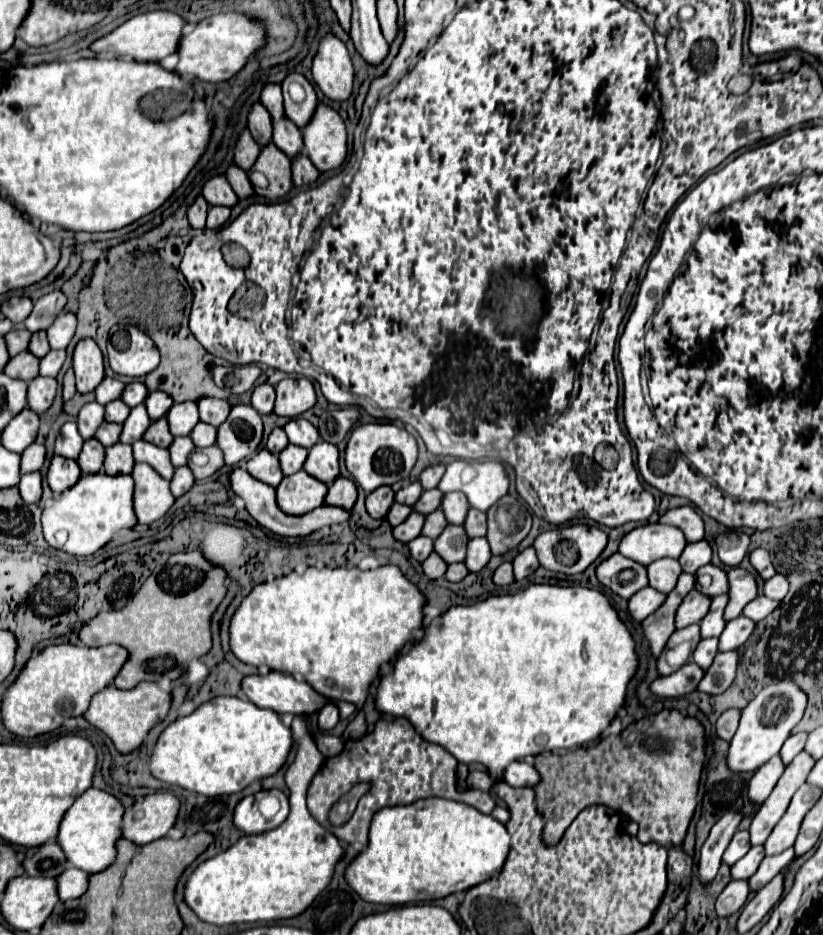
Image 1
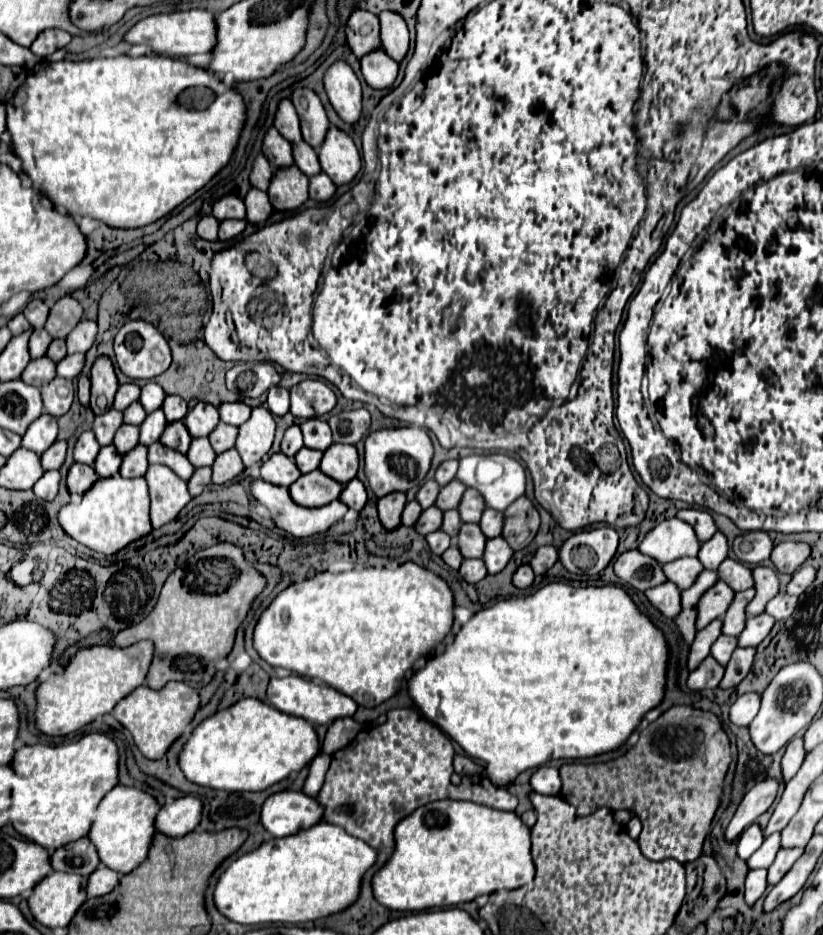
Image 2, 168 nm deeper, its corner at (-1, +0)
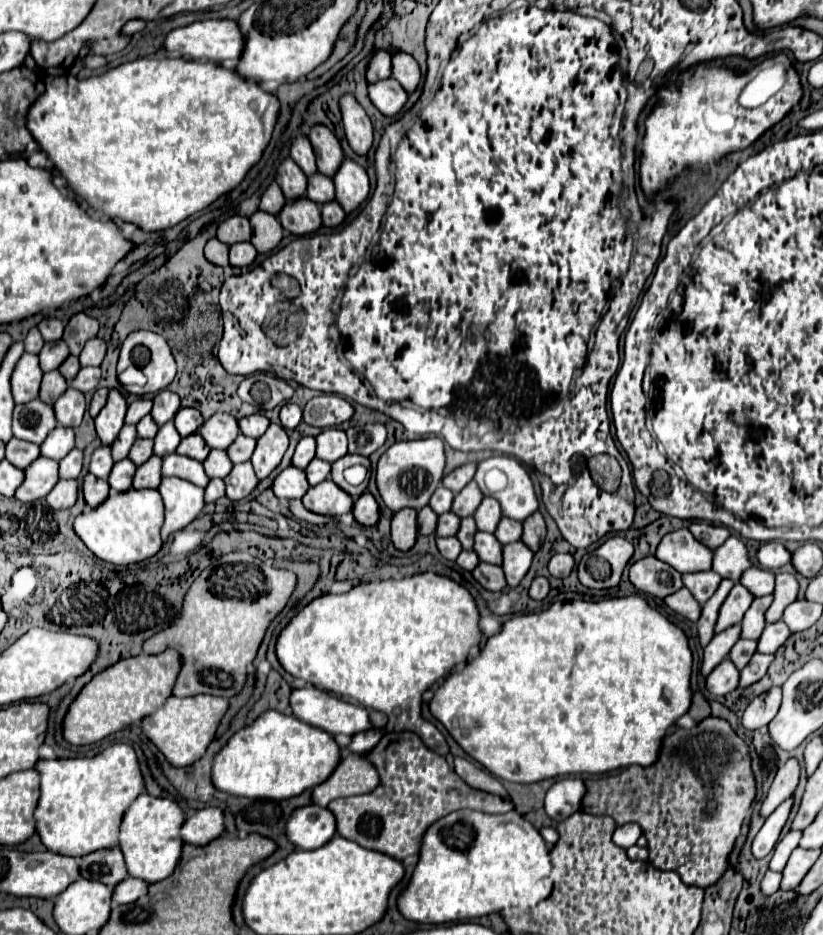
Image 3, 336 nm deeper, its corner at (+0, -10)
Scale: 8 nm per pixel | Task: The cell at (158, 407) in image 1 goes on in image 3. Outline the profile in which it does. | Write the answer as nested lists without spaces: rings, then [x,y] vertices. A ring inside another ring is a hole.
[[[180,408],[174,416],[174,426],[180,436],[194,434],[198,430],[198,426],[202,426],[202,422],[204,422],[204,418],[200,416],[200,412],[196,408]]]

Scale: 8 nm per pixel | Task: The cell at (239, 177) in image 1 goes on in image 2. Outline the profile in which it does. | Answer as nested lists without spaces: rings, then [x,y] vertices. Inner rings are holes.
[[[251,188],[247,192],[245,206],[247,206],[247,222],[251,222],[251,224],[261,224],[261,222],[269,220],[273,214],[269,196],[257,188]]]

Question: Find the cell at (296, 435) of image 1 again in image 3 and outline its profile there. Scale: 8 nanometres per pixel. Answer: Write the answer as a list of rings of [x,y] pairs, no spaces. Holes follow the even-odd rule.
[[[326,428],[314,440],[316,440],[316,458],[320,458],[320,460],[334,462],[348,452],[348,448],[346,448],[348,440],[346,440],[344,430]]]

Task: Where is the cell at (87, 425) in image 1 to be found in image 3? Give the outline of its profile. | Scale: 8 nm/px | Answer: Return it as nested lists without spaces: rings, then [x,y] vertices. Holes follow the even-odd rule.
[[[124,424],[122,430],[120,430],[120,434],[118,434],[118,438],[110,444],[112,458],[114,458],[114,460],[124,460],[124,458],[128,456],[128,450],[130,450],[134,438],[136,438],[136,430],[134,430],[134,426]]]

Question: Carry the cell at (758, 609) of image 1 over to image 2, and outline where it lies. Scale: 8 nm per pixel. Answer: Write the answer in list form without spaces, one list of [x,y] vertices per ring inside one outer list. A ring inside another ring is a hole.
[[[785,592],[777,594],[769,604],[767,604],[767,614],[775,616],[777,620],[787,620],[799,606],[799,598],[797,596],[789,596]]]

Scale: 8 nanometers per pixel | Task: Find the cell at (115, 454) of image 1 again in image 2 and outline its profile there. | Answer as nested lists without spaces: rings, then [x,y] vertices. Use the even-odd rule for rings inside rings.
[[[139,444],[139,446],[135,446],[131,452],[127,452],[123,456],[123,464],[121,464],[119,474],[123,478],[137,478],[137,476],[145,476],[147,474],[147,468],[149,468],[149,462],[147,462],[147,446]]]

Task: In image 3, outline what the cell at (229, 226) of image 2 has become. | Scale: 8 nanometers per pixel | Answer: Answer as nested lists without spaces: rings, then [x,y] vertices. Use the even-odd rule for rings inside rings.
[[[238,242],[238,244],[232,244],[230,246],[230,264],[232,266],[238,266],[238,268],[244,268],[244,266],[250,266],[256,258],[256,248],[250,244],[250,242]]]

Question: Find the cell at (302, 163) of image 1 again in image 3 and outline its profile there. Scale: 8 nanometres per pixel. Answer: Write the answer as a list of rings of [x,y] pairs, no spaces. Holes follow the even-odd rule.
[[[330,200],[330,202],[324,202],[320,206],[320,212],[322,212],[322,224],[328,226],[328,228],[334,228],[338,226],[342,220],[344,220],[344,210],[342,206],[336,202],[336,200]]]

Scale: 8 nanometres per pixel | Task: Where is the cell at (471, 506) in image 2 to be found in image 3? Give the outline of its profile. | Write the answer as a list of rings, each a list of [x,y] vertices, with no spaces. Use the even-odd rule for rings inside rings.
[[[482,498],[478,510],[474,512],[476,528],[482,532],[494,532],[494,526],[498,526],[498,520],[502,518],[498,502],[494,498]]]

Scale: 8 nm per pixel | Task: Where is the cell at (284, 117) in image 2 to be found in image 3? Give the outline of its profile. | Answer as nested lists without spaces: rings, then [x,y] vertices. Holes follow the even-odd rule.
[[[302,132],[290,144],[290,158],[304,170],[304,174],[314,174],[316,172],[314,150],[312,150],[308,138]]]

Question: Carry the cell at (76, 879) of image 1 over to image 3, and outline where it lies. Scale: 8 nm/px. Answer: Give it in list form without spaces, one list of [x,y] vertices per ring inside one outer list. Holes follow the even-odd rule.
[[[124,878],[118,886],[112,888],[112,902],[114,904],[130,904],[138,900],[142,894],[146,894],[146,882],[136,880],[136,878]]]

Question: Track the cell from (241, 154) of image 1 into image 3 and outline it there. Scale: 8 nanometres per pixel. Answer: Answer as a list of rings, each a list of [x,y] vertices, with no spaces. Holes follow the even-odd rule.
[[[272,182],[272,184],[266,188],[266,192],[262,194],[260,208],[262,208],[264,212],[278,214],[278,210],[284,206],[284,202],[286,202],[286,198],[284,198],[284,194],[282,194],[280,186],[278,186],[276,182]]]

